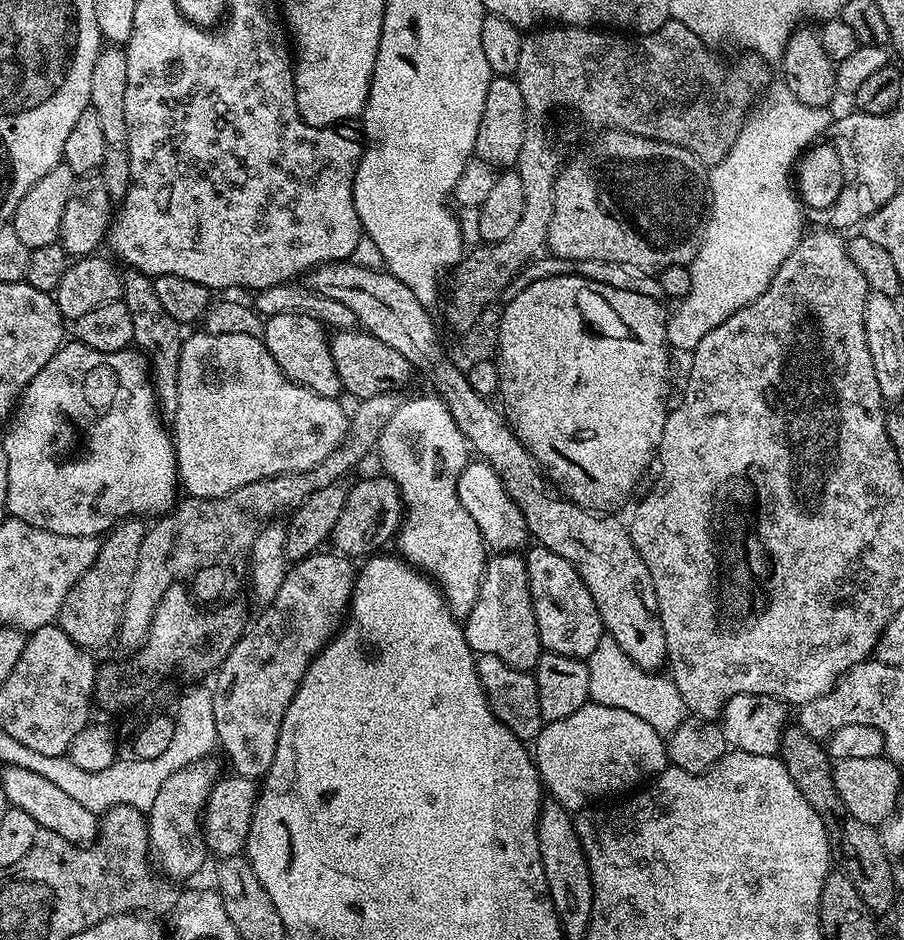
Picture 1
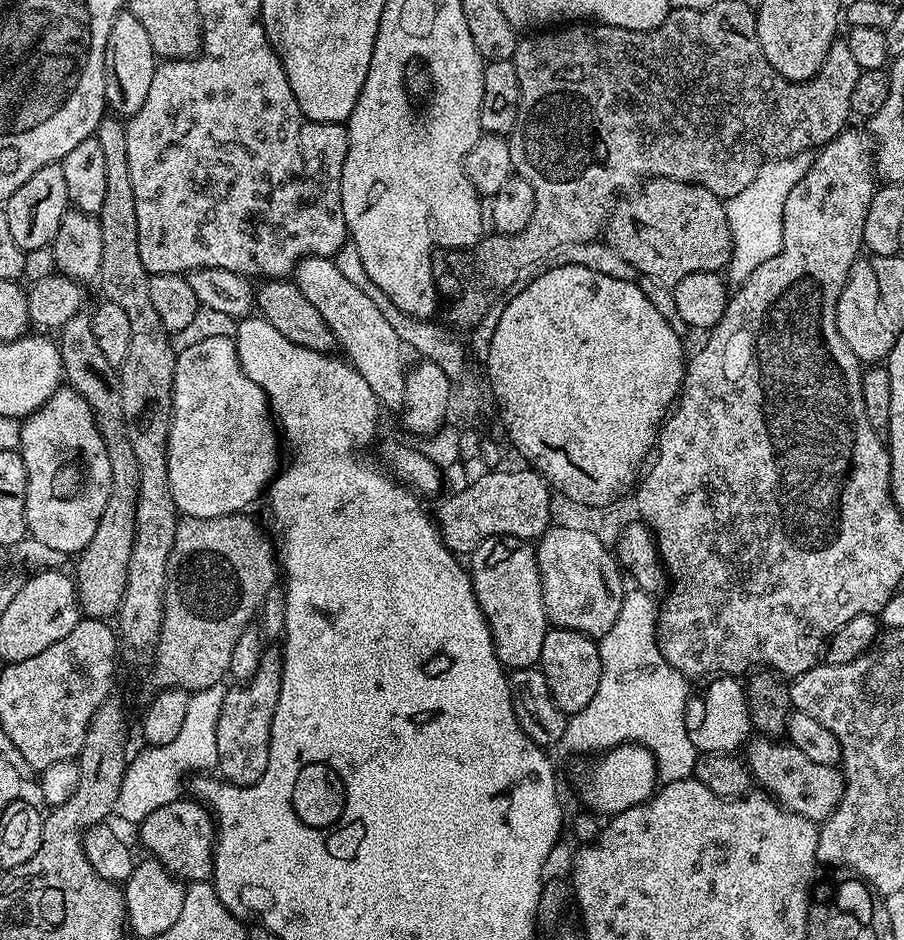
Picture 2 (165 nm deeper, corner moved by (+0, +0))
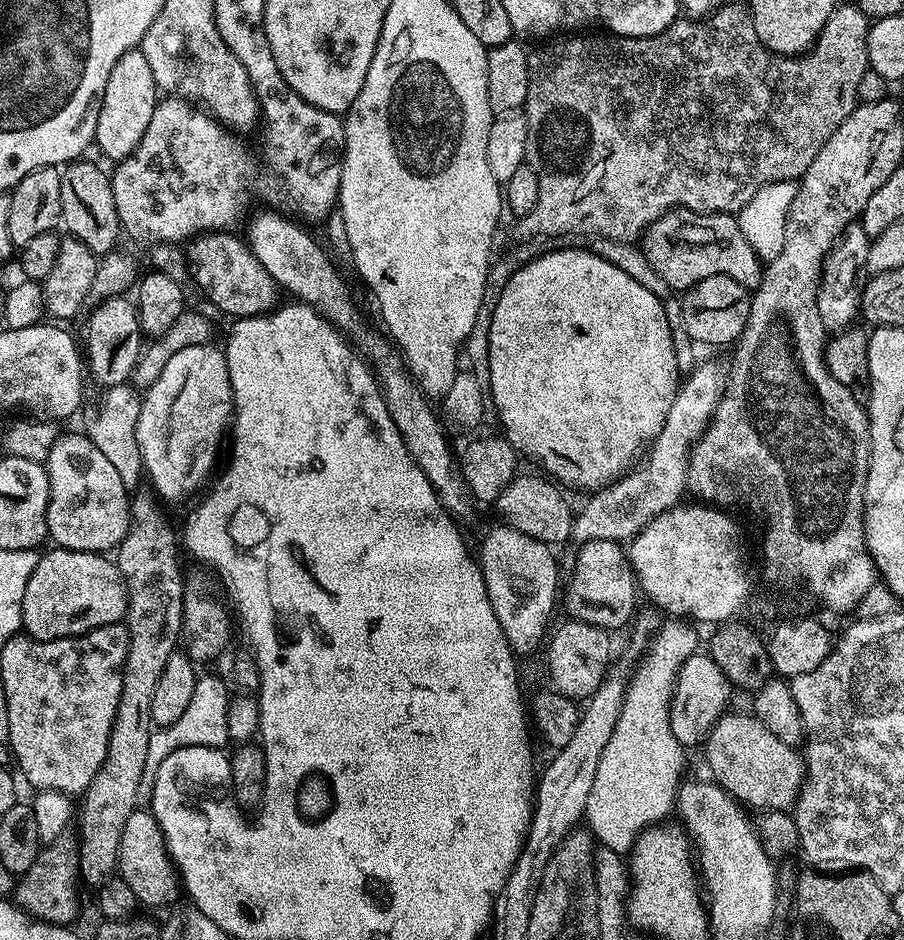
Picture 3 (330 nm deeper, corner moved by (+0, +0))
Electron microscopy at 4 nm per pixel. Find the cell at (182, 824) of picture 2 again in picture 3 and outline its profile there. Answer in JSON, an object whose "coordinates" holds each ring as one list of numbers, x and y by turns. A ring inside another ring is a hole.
{"coordinates":[[137,810,130,814,130,818,126,818,126,826,122,826,122,842,118,842,116,867,119,879,124,880,134,892,137,905,160,908,163,904,175,902,178,874,168,858,164,838,151,811]]}

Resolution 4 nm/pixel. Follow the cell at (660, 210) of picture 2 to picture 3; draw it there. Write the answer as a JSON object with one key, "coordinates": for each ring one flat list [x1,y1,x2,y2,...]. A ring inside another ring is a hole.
{"coordinates":[[667,212,647,228,642,248,658,278,662,278,662,282,666,282,672,290,687,290,702,282,702,278,715,276,734,278,743,288,755,290,764,277,765,265,750,242,746,242,746,234,742,234,739,219,726,212]]}

